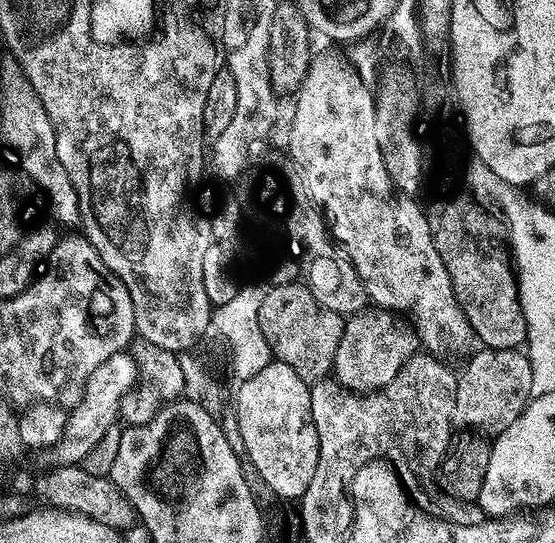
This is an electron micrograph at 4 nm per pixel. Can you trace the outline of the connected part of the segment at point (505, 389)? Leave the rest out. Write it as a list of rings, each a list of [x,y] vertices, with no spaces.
[[[480,348],[465,369],[460,370],[456,380],[452,424],[459,429],[476,431],[489,437],[497,436],[517,421],[532,398],[531,391],[532,366],[526,352],[516,348]]]

